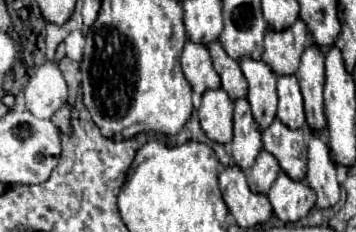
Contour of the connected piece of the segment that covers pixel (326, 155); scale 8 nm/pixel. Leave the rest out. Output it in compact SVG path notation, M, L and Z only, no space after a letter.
M312 130L308 140L308 172L306 182L316 190L316 208L330 208L340 200L340 186L336 180L336 164L330 156L330 146Z

